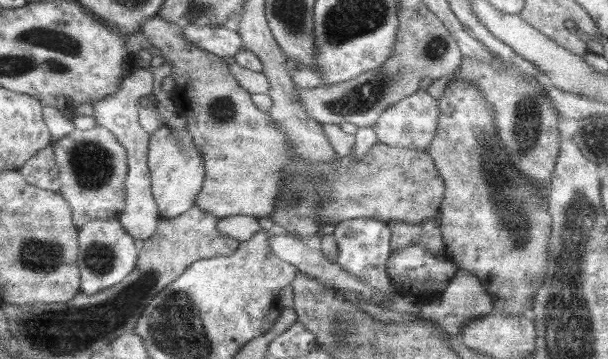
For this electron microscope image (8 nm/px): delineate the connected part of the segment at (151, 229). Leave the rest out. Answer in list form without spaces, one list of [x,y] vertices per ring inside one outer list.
[[[142,68],[129,73],[122,80],[121,90],[117,94],[107,96],[99,102],[93,102],[95,110],[93,118],[96,122],[110,130],[123,145],[128,156],[128,175],[125,181],[126,199],[123,210],[118,215],[118,221],[123,229],[133,239],[147,240],[155,233],[156,224],[160,219],[160,212],[152,193],[150,170],[148,167],[148,144],[150,135],[139,124],[140,98],[153,94],[153,73]]]

